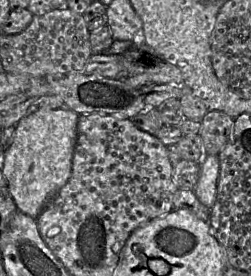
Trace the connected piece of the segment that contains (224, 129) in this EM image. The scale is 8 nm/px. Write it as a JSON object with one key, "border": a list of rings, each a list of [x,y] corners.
{"border":[[[222,111],[207,112],[199,131],[205,155],[218,155],[229,141],[233,127],[233,117]]]}

